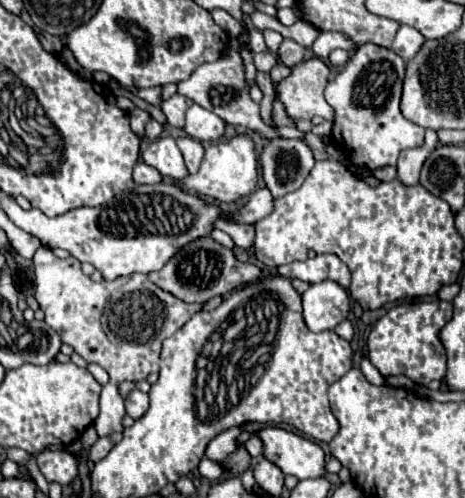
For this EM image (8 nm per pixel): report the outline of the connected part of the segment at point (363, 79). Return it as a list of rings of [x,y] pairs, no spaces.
[[[365,43],[351,53],[343,71],[327,83],[325,99],[335,111],[331,143],[357,167],[379,169],[395,165],[403,149],[421,147],[425,129],[407,121],[399,109],[405,61],[391,49]]]

